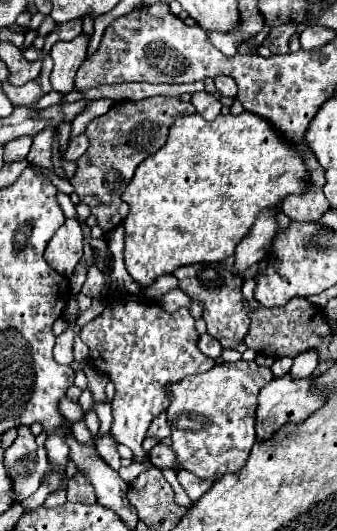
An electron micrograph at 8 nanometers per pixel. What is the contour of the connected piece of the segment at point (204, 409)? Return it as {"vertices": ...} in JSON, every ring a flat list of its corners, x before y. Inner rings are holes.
{"vertices":[[223,362,215,364,209,372,187,376,185,380,169,386,171,388,171,406,167,416,171,418,171,440,177,452,177,460,189,472,199,478,221,478,227,472,237,472,249,458,249,452,255,444,255,408,259,390,273,380,271,368,261,368,255,362]]}

